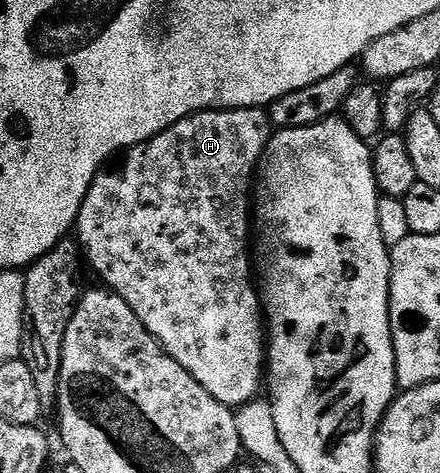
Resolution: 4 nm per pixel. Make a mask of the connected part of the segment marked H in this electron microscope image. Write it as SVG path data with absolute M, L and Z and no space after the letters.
M262 108L201 110L198 114L189 114L147 142L122 151L117 161L99 170L90 185L88 196L84 196L76 223L76 241L88 266L90 262L91 268L107 282L103 283L121 296L128 308L136 312L136 316L140 316L144 328L148 328L150 335L166 349L172 360L176 360L176 364L180 364L180 368L187 370L198 381L204 392L231 408L255 401L259 397L258 389L264 386L264 314L260 309L260 294L252 277L252 187L262 153L270 143L271 133L270 115Z

